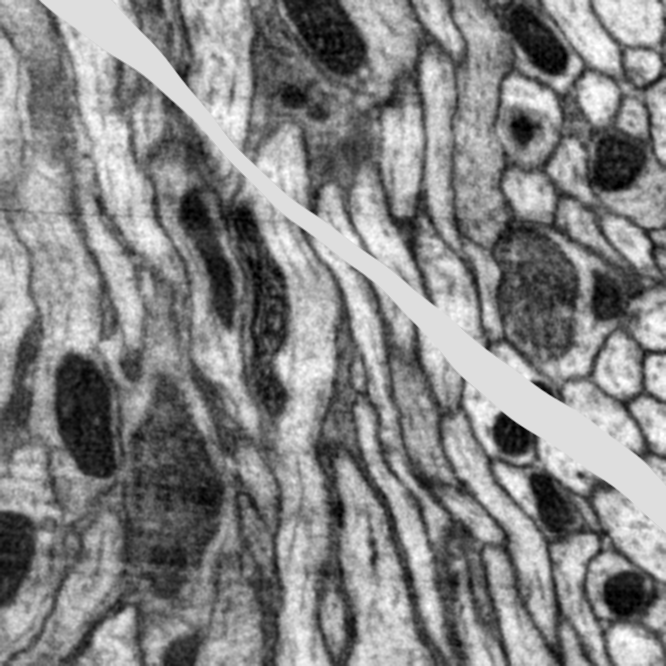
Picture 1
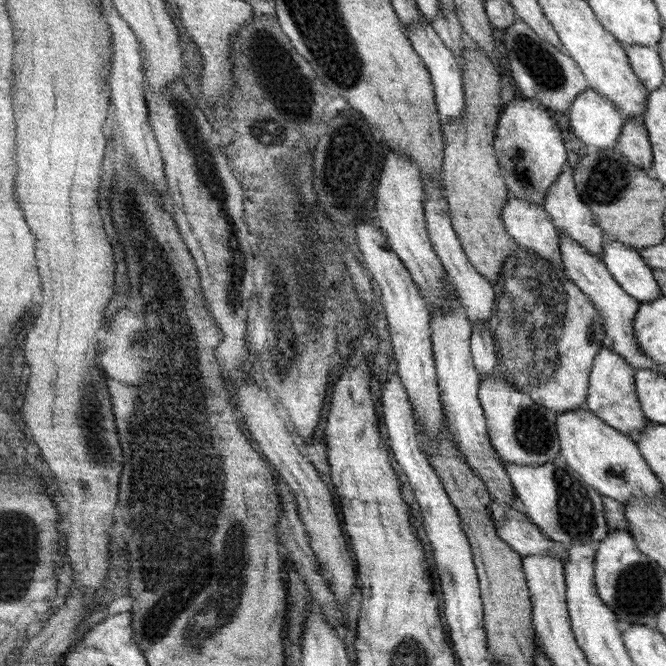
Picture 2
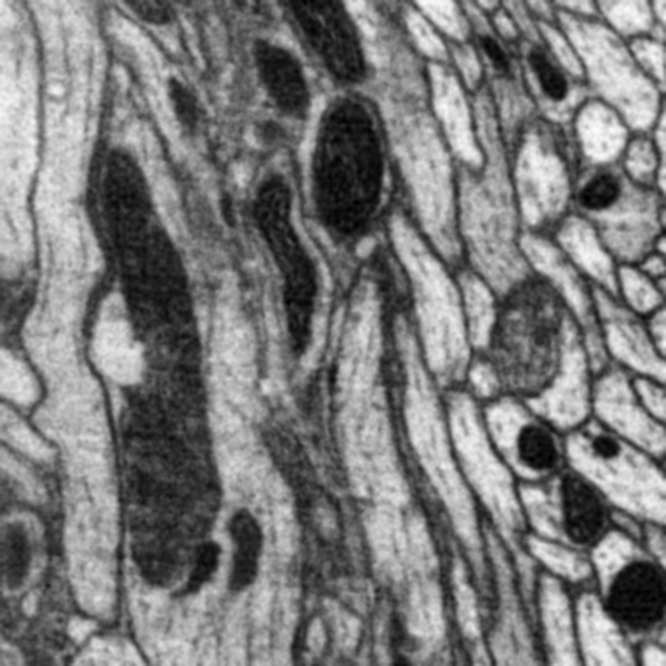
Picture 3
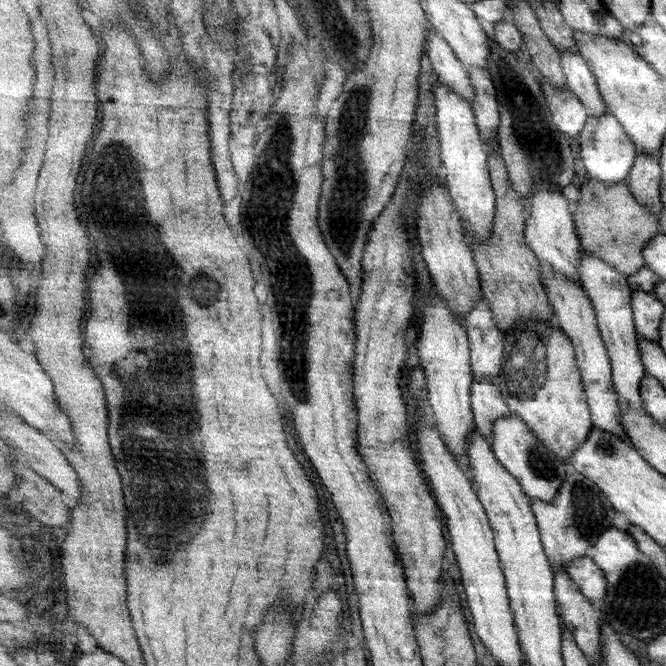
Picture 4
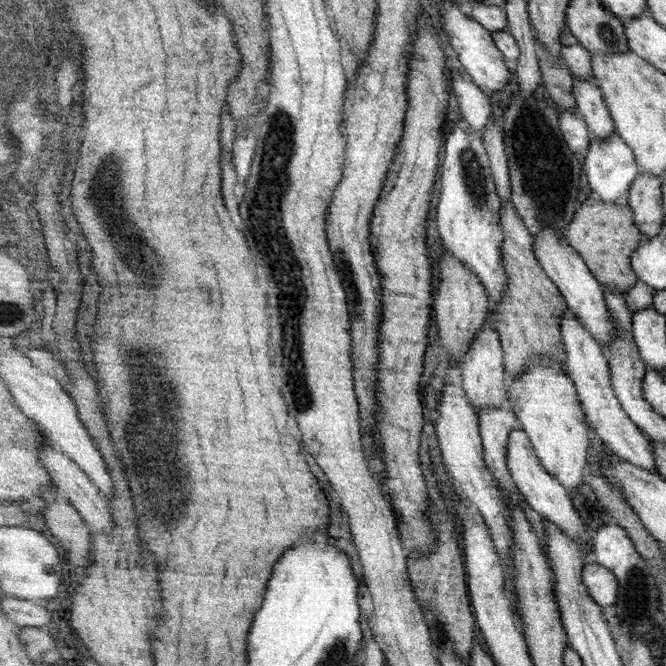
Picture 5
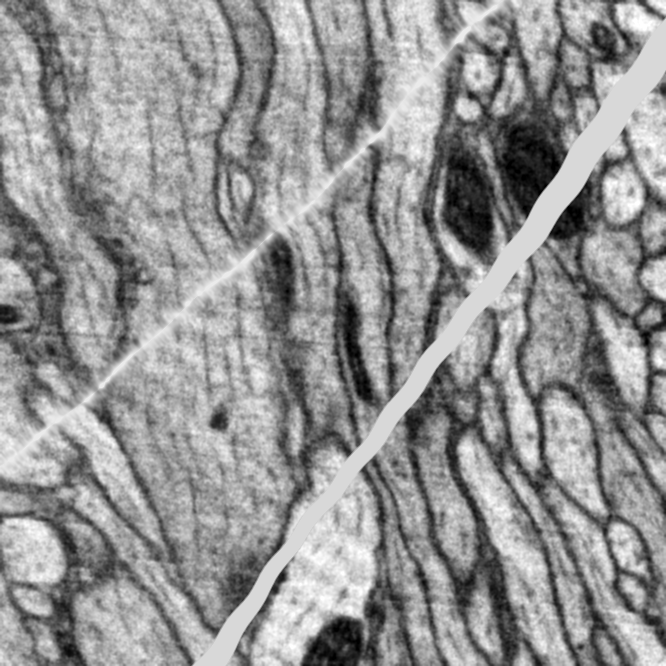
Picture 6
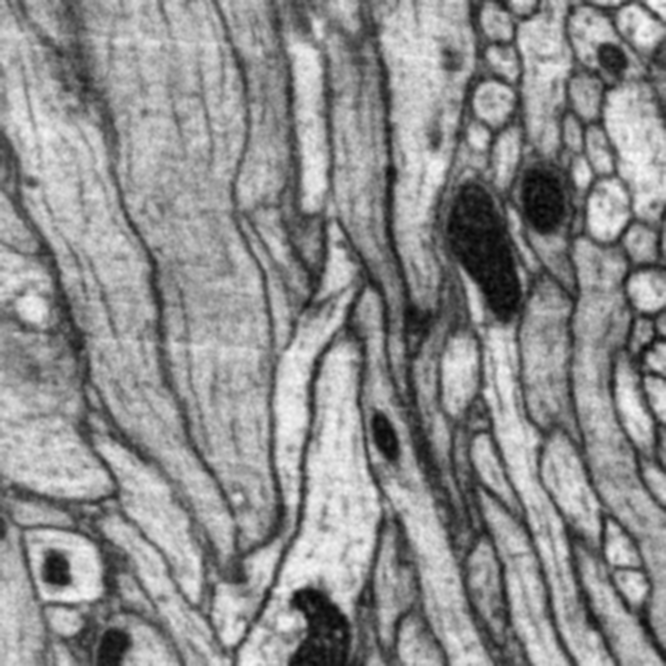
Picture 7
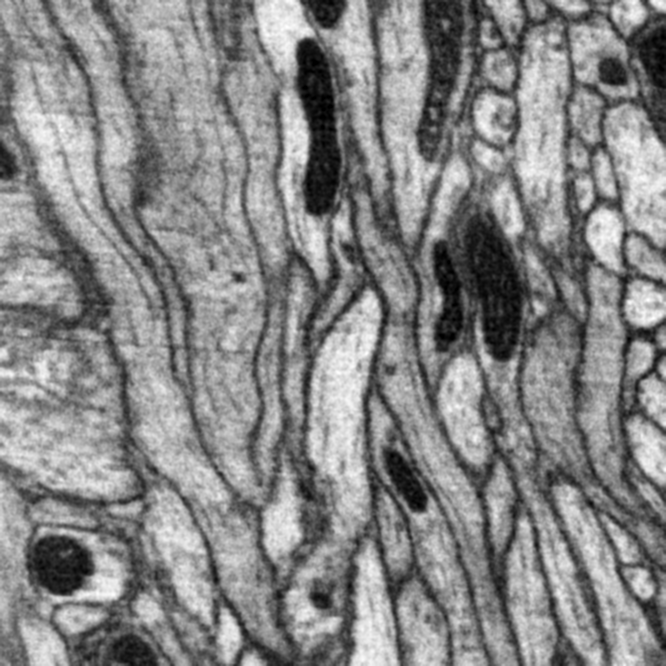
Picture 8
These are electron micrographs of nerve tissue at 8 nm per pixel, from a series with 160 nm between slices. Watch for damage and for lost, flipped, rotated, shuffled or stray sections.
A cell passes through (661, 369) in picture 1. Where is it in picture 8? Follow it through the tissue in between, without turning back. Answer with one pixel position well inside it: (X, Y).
(654, 397)

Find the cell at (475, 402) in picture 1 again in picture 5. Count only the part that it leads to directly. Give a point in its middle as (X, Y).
(543, 491)

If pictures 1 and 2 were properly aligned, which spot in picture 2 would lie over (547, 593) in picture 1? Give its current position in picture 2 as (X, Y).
(555, 584)

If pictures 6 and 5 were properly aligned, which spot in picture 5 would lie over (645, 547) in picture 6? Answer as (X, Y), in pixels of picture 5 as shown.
(633, 544)

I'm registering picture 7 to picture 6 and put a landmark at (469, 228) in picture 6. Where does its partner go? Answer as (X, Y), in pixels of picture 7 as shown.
(475, 238)

